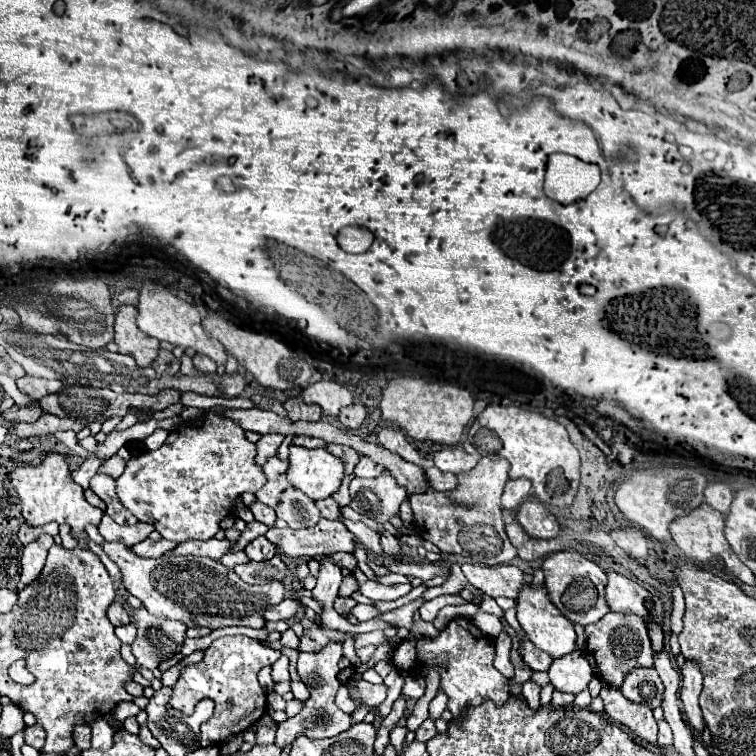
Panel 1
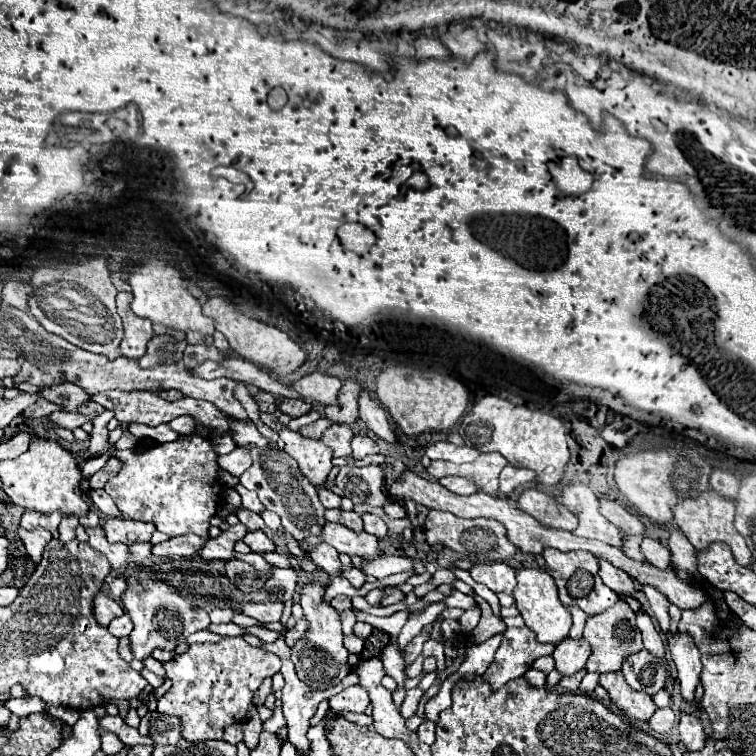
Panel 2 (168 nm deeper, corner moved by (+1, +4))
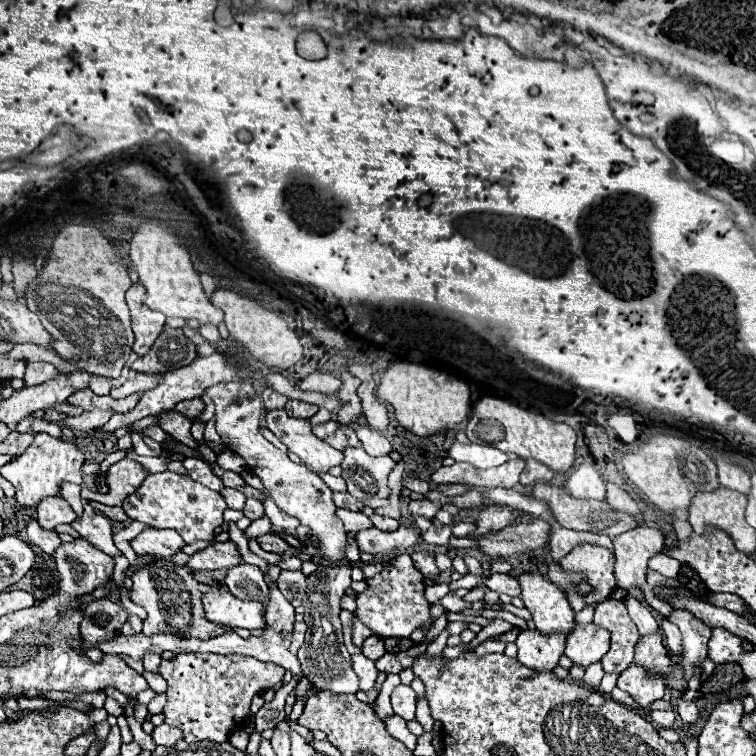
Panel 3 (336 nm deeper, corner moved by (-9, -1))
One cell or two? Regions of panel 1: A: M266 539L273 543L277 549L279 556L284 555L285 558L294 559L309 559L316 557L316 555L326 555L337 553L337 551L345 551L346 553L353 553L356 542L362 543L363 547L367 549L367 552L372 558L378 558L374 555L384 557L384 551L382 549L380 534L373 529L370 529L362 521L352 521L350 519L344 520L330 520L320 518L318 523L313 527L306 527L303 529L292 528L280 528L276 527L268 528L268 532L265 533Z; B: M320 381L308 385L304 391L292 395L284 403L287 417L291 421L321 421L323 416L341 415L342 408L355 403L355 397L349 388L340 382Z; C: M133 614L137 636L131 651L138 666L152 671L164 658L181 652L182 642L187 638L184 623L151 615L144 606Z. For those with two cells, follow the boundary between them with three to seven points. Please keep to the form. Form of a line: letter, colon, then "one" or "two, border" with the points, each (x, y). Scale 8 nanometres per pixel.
A: two, border (343, 520), (342, 524), (354, 535), (356, 541)
B: two, border (299, 393), (304, 402), (317, 405), (323, 415)
C: one

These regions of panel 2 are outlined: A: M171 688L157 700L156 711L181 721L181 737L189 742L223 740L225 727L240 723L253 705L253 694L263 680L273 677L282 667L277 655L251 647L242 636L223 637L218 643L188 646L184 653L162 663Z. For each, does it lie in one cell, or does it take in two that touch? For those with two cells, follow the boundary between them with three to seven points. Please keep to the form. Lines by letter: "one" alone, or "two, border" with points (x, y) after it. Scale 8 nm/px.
A: one

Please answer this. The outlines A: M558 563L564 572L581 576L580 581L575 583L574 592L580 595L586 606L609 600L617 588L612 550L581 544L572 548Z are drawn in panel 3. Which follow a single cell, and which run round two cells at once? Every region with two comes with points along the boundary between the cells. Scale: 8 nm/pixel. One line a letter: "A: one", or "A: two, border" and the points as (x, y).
A: one

